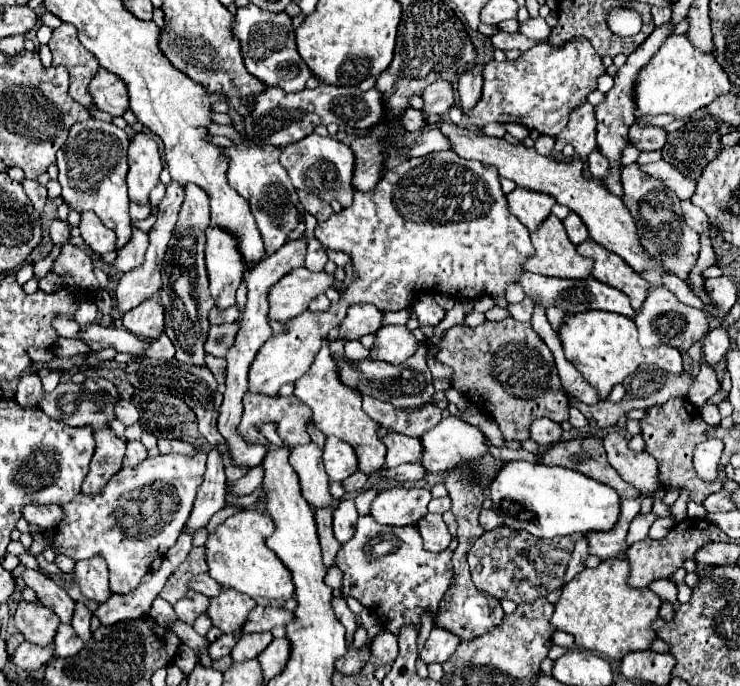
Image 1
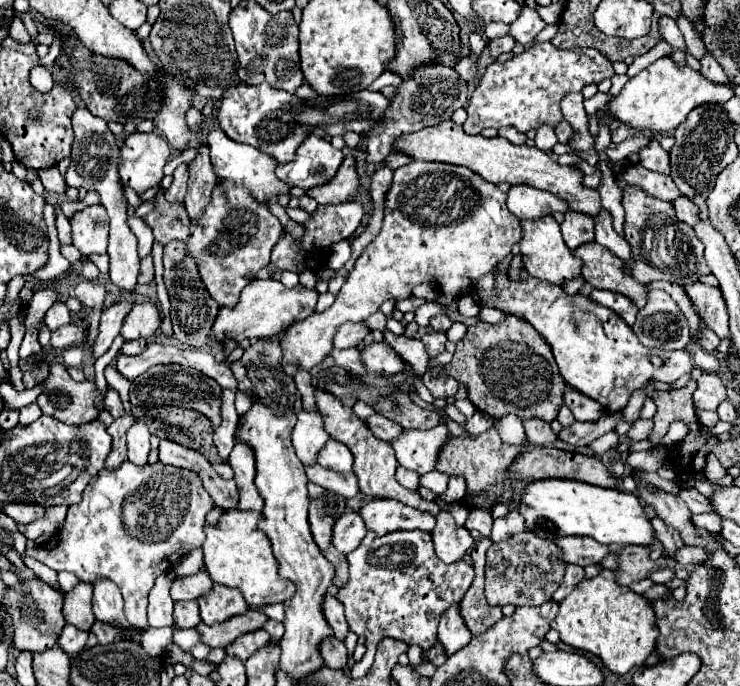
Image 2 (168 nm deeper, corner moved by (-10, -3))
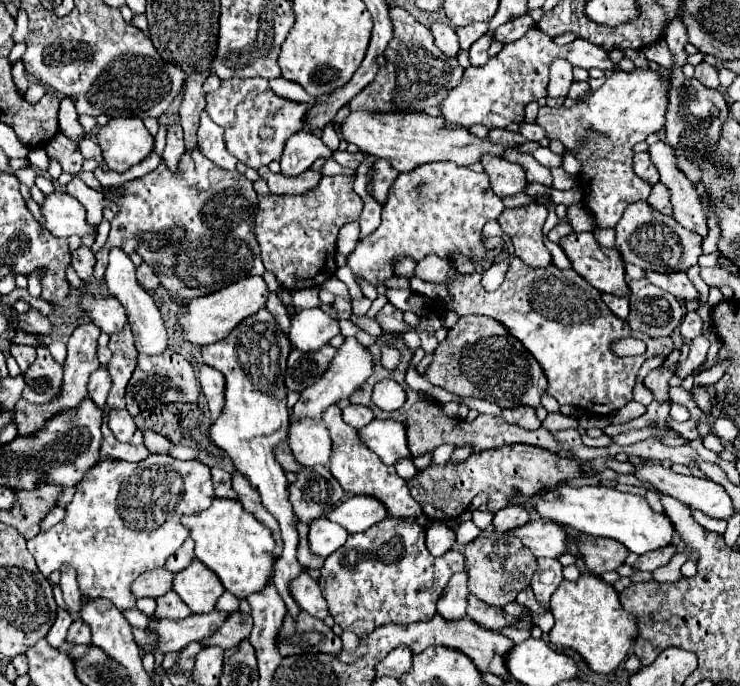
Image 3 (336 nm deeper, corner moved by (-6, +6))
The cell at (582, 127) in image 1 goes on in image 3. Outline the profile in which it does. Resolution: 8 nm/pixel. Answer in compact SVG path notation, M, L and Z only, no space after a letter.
M556 59L550 65L550 83L548 83L548 95L550 97L566 97L570 85L572 85L572 65L566 59Z

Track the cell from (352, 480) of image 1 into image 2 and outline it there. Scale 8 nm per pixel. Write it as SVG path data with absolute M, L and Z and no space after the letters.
M308 466L306 468L306 474L308 474L308 480L320 484L322 488L334 492L334 494L340 494L344 498L354 498L360 488L358 488L358 480L354 474L338 474L338 472L332 472L332 470L324 470L322 466Z

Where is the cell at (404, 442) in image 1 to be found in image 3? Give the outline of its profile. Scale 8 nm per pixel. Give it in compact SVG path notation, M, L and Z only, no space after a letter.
M348 405L342 409L342 417L348 425L352 425L354 429L360 429L362 425L368 425L374 419L374 413L372 409L362 405Z

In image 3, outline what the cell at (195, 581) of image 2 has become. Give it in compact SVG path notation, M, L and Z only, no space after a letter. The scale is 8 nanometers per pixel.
M154 569L152 573L142 573L132 583L132 593L136 597L160 597L172 589L174 573L166 569Z

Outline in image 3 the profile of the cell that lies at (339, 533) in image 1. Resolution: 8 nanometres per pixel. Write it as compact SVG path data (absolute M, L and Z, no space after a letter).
M324 517L310 523L308 543L310 543L310 551L318 557L328 557L332 551L342 547L346 537L348 537L346 529L342 529L340 525L334 525Z

